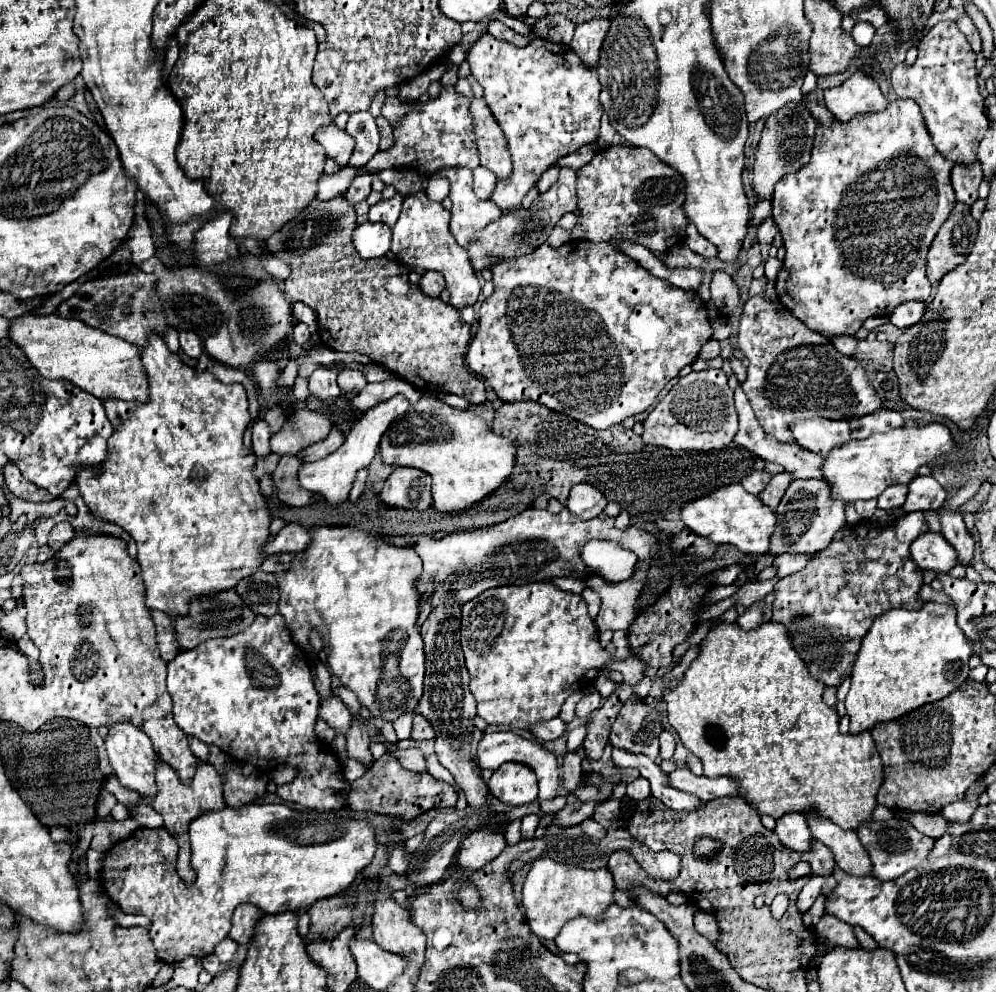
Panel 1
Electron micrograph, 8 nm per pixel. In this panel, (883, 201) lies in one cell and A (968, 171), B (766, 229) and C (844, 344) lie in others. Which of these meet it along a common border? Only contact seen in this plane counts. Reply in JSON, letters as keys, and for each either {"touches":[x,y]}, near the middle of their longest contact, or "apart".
{"A":{"touches":[951,184]},"B":{"touches":[775,224]},"C":{"touches":[842,334]}}

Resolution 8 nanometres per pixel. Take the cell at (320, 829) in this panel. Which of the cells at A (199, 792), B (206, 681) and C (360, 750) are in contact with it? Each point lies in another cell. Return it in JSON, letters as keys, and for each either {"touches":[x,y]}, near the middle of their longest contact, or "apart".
{"A":{"touches":[189,845]},"B":{"touches":[322,811]},"C":"apart"}

